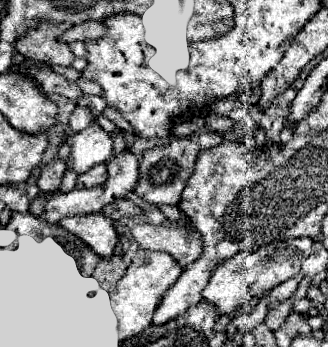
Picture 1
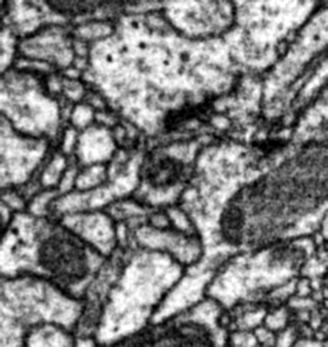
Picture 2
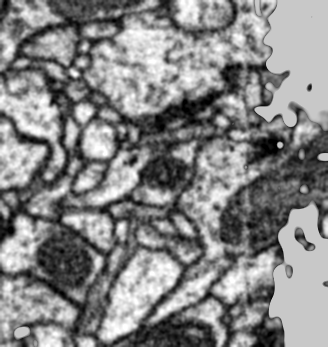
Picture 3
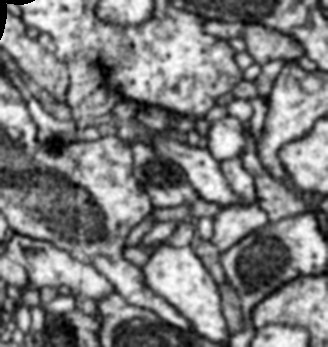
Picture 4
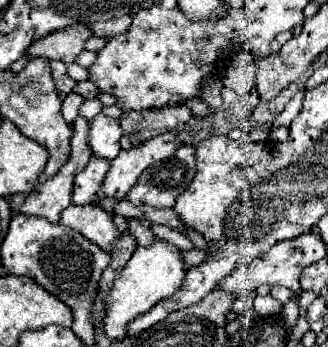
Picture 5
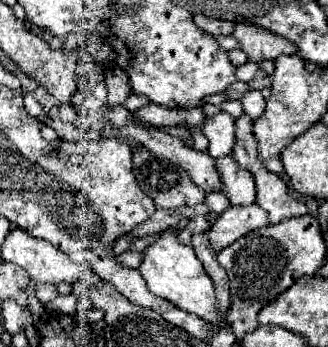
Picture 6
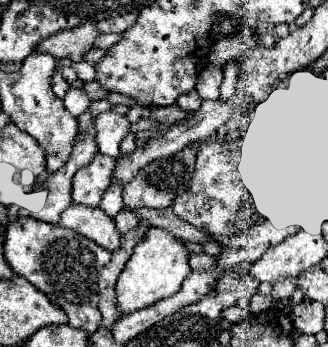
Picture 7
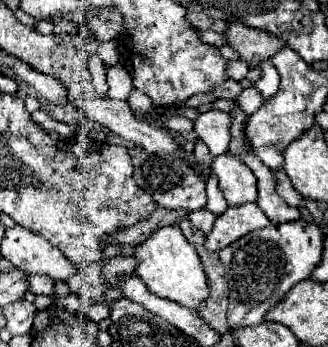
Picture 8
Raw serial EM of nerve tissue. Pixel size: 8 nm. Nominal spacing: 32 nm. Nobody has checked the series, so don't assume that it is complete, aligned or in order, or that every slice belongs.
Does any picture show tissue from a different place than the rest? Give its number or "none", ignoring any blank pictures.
none

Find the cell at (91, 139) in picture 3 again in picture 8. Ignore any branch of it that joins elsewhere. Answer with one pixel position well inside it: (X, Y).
(212, 127)

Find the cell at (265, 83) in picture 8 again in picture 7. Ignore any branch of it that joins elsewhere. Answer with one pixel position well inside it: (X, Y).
(60, 86)

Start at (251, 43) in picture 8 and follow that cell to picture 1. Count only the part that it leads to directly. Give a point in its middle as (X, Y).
(44, 45)

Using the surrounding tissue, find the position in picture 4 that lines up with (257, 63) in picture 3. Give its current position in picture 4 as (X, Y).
(70, 63)

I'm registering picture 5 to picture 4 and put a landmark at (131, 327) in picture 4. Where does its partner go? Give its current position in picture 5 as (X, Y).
(196, 327)

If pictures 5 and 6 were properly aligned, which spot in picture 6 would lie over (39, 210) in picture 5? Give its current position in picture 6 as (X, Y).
(288, 210)

